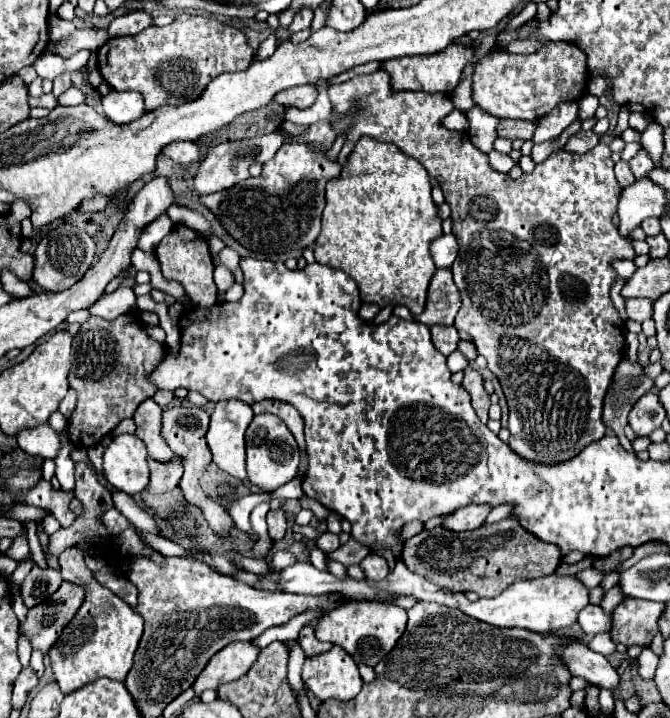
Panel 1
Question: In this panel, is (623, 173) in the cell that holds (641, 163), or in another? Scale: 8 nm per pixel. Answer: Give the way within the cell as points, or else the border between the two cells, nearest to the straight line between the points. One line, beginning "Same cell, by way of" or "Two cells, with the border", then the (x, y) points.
Two cells, with the border (628, 162), (636, 179)

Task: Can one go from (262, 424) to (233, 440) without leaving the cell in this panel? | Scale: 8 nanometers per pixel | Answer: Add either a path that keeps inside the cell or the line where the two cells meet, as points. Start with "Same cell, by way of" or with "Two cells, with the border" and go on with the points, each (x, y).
Two cells, with the border (255, 415), (245, 433), (245, 459), (250, 482), (260, 488), (263, 493)

